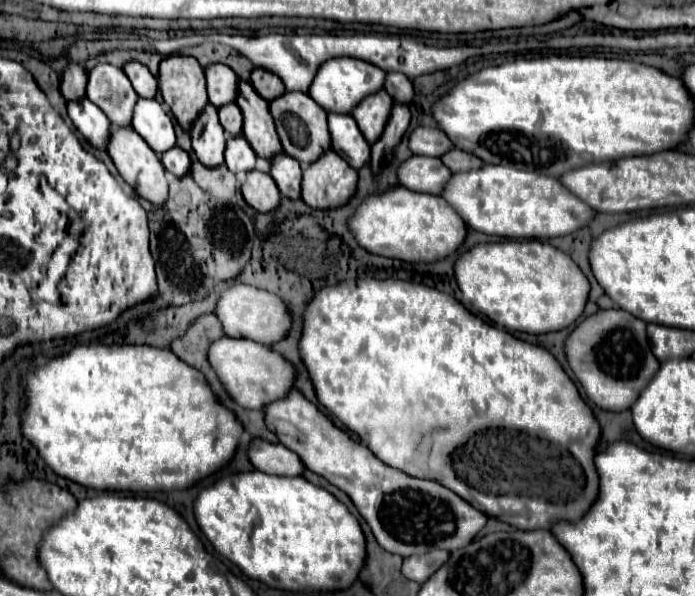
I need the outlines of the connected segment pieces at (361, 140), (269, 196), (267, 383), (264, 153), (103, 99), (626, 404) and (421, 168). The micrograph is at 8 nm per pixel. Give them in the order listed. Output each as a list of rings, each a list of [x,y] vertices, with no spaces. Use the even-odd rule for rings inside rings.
[[[329,113],[329,131],[333,139],[333,149],[339,153],[353,169],[361,169],[369,161],[369,143],[359,131],[351,115]]]
[[[247,173],[247,181],[241,187],[241,193],[247,205],[253,207],[257,213],[269,213],[279,207],[279,189],[269,173]]]
[[[223,337],[209,349],[209,361],[217,371],[221,383],[229,391],[229,395],[247,409],[263,409],[271,405],[271,401],[279,401],[291,393],[295,387],[295,367],[281,353],[269,349],[267,345],[249,341],[249,339],[231,339]]]
[[[241,81],[237,105],[243,111],[243,137],[247,137],[251,149],[255,149],[261,159],[271,163],[271,157],[283,153],[283,147],[279,145],[279,135],[271,121],[267,101],[259,97],[249,83]]]
[[[107,63],[97,65],[89,73],[87,99],[93,101],[107,115],[107,119],[111,121],[111,125],[115,125],[115,127],[131,127],[131,113],[133,113],[133,107],[135,107],[135,101],[139,99],[139,95],[131,87],[131,81],[123,73],[123,69],[117,69],[117,67],[107,65]]]
[[[609,309],[585,319],[567,339],[565,353],[569,365],[595,405],[607,411],[629,409],[631,401],[639,395],[639,389],[643,389],[643,385],[651,381],[651,373],[659,369],[661,363],[651,353],[645,327],[645,321],[639,321],[627,311]]]
[[[411,157],[399,169],[401,185],[421,193],[441,195],[443,185],[451,179],[451,171],[445,169],[443,161],[437,157]]]

